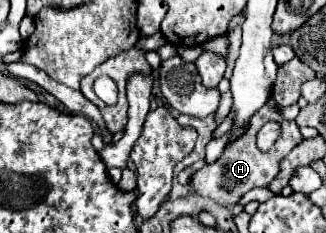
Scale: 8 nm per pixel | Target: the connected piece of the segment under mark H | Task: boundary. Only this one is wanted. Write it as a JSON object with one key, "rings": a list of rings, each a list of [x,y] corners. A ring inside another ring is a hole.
{"rings":[[[262,106],[262,110],[258,110],[258,112],[252,116],[250,128],[248,128],[248,132],[246,132],[242,138],[230,142],[214,164],[206,164],[204,168],[200,168],[198,172],[192,174],[190,184],[188,184],[188,186],[190,186],[190,192],[194,192],[194,194],[198,194],[198,196],[208,196],[208,198],[212,198],[216,204],[226,206],[226,208],[228,208],[228,206],[234,206],[234,204],[238,204],[238,200],[240,200],[248,190],[268,186],[268,184],[276,178],[276,174],[278,174],[278,164],[280,164],[280,160],[282,160],[300,140],[302,140],[302,136],[300,136],[300,130],[298,130],[298,126],[296,126],[294,120],[284,120],[284,118],[282,118],[278,112],[274,112],[270,106]],[[270,120],[274,120],[274,122],[280,124],[282,134],[278,136],[278,140],[274,142],[274,146],[272,146],[268,152],[260,152],[258,146],[256,146],[256,134],[258,134],[258,130],[260,130],[266,122],[270,122]]]}

